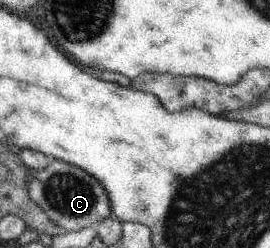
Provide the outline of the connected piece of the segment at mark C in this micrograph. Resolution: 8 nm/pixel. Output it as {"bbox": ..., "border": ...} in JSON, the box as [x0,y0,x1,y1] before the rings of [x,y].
{"bbox":[28,159,112,232],"border":[[[54,159],[45,169],[38,171],[30,183],[28,194],[30,199],[41,207],[47,216],[67,232],[79,231],[83,227],[94,227],[112,216],[110,199],[101,182],[83,168],[75,167],[66,161]]]}

